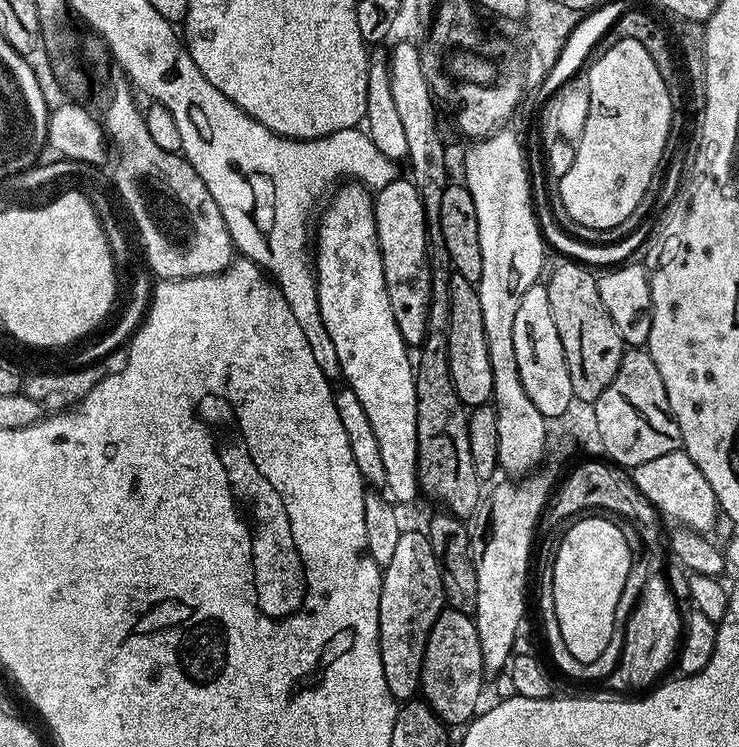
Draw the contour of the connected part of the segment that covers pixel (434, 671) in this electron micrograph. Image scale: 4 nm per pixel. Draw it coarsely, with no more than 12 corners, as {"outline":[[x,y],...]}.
{"outline":[[445,607],[422,698],[445,725],[477,715],[486,673],[475,619]]}

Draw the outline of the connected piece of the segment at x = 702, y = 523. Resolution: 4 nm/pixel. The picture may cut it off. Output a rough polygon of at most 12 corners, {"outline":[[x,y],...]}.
{"outline":[[686,451],[630,472],[636,489],[677,525],[708,534],[721,515]]}

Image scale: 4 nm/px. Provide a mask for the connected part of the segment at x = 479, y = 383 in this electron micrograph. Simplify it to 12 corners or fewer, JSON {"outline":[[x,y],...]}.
{"outline":[[453,274],[448,365],[471,410],[493,399],[476,285]]}

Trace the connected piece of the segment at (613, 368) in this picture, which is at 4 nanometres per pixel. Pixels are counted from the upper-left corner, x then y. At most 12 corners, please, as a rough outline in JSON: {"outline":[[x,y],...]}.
{"outline":[[595,271],[546,276],[572,395],[594,402],[626,351]]}

